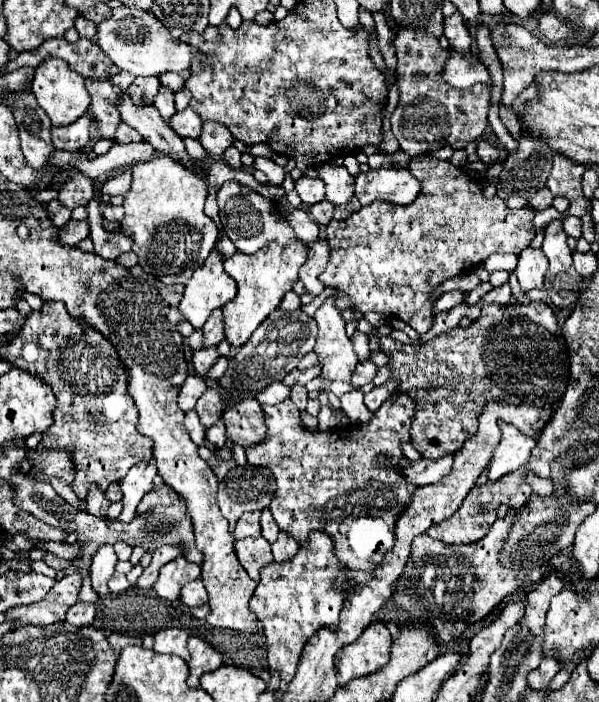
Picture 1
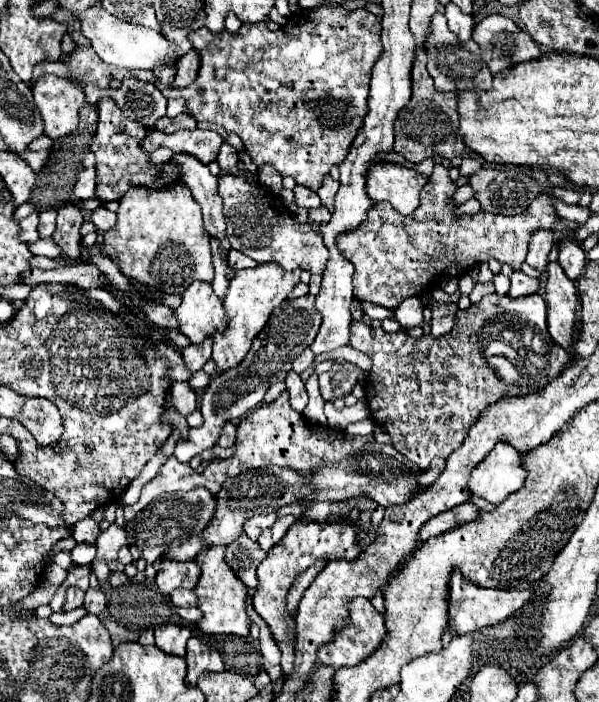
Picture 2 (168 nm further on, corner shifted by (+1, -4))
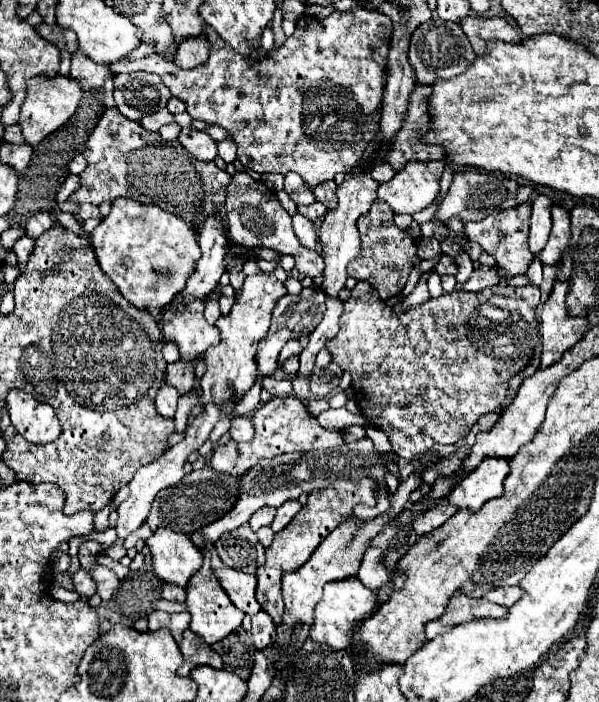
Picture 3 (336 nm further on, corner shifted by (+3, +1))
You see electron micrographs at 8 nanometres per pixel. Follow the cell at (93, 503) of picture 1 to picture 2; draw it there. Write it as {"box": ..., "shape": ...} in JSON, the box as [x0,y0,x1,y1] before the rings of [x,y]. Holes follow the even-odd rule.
{"box":[72,518,100,542],"shape":[[[94,518],[80,520],[72,530],[72,536],[76,542],[94,542],[98,534],[100,534],[100,524]]]}

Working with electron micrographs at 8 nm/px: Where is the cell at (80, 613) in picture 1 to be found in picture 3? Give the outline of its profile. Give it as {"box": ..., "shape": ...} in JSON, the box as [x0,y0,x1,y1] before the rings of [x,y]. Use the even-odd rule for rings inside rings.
{"box":[90,565,120,601],"shape":[[[96,565],[90,573],[92,573],[92,577],[98,583],[98,595],[104,601],[108,601],[114,595],[114,591],[118,589],[120,579],[116,577],[116,573],[112,573],[112,569],[106,569],[106,567],[100,567],[100,565]]]}

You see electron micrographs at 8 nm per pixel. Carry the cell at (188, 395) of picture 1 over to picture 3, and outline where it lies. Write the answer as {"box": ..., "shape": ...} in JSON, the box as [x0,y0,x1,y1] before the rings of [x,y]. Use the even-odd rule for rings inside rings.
{"box":[156,385,178,417],"shape":[[[162,385],[156,395],[156,413],[160,413],[162,417],[174,417],[176,403],[178,403],[178,391],[170,385]]]}

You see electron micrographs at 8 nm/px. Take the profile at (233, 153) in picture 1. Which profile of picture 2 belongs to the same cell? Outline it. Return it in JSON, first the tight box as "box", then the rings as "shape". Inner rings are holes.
{"box":[216,142,238,170],"shape":[[[224,142],[222,148],[220,148],[220,154],[218,154],[216,162],[218,162],[218,166],[222,170],[232,170],[238,164],[238,154],[236,154],[236,150],[228,142]]]}

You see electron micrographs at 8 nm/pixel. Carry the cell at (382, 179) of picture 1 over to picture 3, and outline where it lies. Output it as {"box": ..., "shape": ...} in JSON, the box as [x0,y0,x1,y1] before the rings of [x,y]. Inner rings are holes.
{"box":[378,159,444,215],"shape":[[[444,159],[428,163],[410,161],[390,181],[380,183],[378,199],[386,201],[394,213],[414,215],[416,211],[428,207],[440,193],[440,179],[444,167]]]}

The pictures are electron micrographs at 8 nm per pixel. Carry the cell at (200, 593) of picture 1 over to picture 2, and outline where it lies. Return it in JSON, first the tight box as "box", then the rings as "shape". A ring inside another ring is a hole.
{"box":[170,588,198,608],"shape":[[[178,588],[170,594],[174,606],[184,606],[184,608],[192,608],[198,604],[198,598],[194,594],[194,590],[186,590],[186,588]]]}

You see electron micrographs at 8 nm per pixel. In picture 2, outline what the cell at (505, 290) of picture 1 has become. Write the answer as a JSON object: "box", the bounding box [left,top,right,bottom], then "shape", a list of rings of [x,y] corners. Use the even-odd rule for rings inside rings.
{"box":[508,270,538,298],"shape":[[[514,270],[512,276],[510,276],[510,282],[512,282],[512,286],[508,290],[510,298],[518,298],[518,296],[526,296],[526,294],[538,292],[538,280],[526,276],[522,270]]]}

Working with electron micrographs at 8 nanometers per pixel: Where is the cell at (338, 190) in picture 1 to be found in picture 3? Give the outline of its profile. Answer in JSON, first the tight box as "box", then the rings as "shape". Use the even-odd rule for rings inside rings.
{"box":[314,181,338,209],"shape":[[[324,181],[318,187],[314,187],[314,195],[316,195],[316,201],[324,203],[328,209],[336,209],[338,201],[336,201],[336,183],[334,181]]]}

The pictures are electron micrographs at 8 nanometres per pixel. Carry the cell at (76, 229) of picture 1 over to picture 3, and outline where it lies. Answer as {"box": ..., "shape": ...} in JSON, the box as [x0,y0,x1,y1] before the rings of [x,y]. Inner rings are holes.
{"box":[14,235,34,269],"shape":[[[22,235],[22,237],[16,241],[14,253],[16,253],[16,259],[18,259],[18,267],[20,267],[20,269],[24,269],[26,259],[28,259],[28,255],[32,253],[32,247],[34,247],[34,239],[28,237],[28,235]]]}

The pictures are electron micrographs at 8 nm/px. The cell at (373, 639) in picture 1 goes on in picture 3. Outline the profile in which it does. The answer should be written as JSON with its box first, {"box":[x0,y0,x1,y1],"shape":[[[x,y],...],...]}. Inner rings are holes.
{"box":[310,577,376,649],"shape":[[[348,577],[342,581],[332,581],[324,587],[324,597],[314,609],[314,625],[310,637],[318,643],[326,643],[332,649],[350,647],[352,627],[360,617],[370,617],[376,607],[376,597],[370,589],[366,589],[358,577]]]}

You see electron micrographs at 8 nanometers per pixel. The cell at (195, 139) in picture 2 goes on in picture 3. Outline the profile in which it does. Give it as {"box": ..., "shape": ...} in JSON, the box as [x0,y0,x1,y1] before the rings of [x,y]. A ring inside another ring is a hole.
{"box":[178,127,216,161],"shape":[[[184,127],[178,139],[180,139],[180,143],[182,143],[198,161],[214,161],[214,157],[216,157],[216,141],[212,141],[208,133],[196,131],[196,129],[192,129],[192,127]]]}

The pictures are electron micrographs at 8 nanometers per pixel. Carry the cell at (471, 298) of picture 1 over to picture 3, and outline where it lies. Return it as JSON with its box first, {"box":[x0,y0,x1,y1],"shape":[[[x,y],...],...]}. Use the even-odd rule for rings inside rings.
{"box":[462,267,500,291],"shape":[[[478,267],[470,275],[470,279],[462,285],[464,291],[482,291],[486,287],[494,287],[500,283],[498,271],[494,267]]]}

